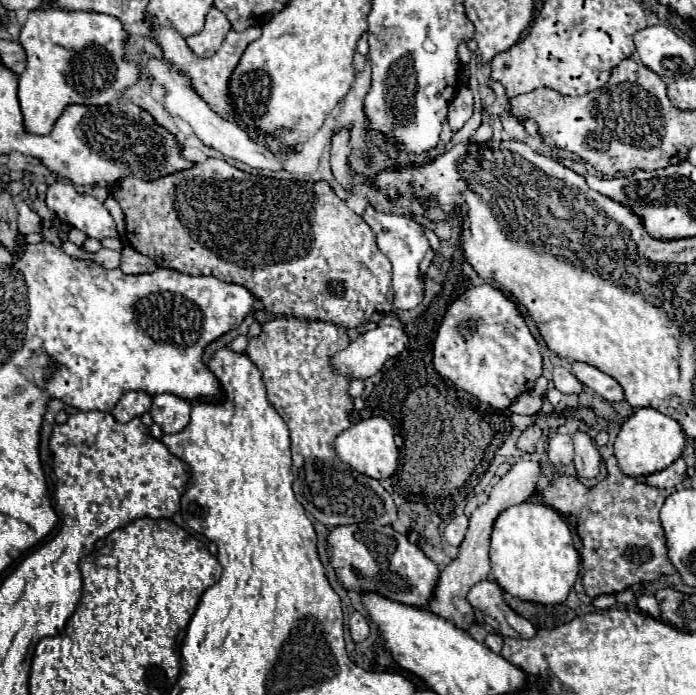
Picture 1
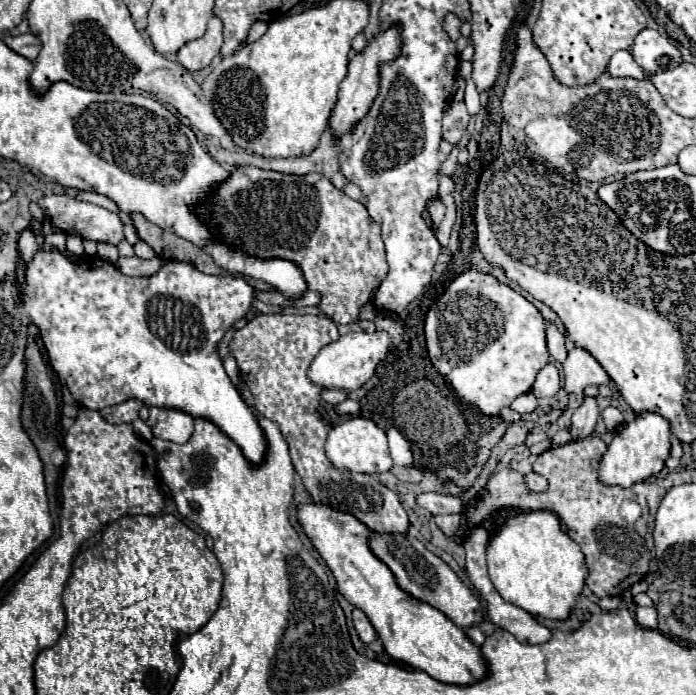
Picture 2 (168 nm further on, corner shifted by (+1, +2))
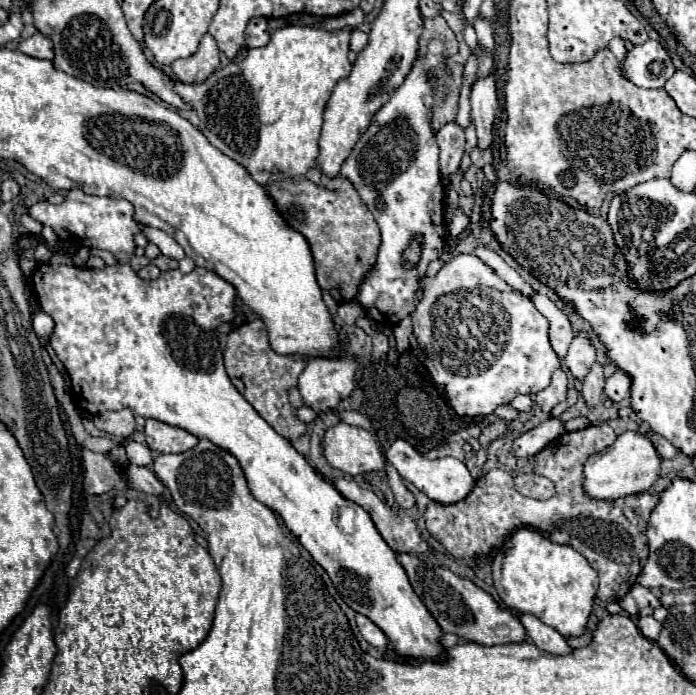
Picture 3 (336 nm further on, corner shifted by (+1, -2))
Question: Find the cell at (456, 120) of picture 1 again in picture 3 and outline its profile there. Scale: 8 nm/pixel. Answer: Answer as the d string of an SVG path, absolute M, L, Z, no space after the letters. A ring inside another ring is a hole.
M448 122L436 132L436 140L440 146L442 176L444 180L448 180L448 176L458 170L462 154L464 154L464 144L466 144L464 128L460 128L456 122Z

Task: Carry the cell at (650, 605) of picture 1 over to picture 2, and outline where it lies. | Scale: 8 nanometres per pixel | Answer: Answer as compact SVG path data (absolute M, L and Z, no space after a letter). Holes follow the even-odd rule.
M636 608L636 622L642 626L642 628L650 628L650 630L656 630L658 628L658 614L654 608Z

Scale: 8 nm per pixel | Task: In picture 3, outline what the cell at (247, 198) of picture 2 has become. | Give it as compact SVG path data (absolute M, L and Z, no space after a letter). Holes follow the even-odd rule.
M344 178L342 186L336 190L326 190L310 180L280 180L270 182L264 188L270 194L278 214L286 218L286 224L306 238L314 256L318 286L328 290L338 304L352 302L358 296L362 280L374 268L380 248L378 224L354 186Z

